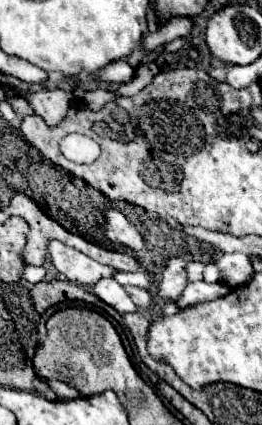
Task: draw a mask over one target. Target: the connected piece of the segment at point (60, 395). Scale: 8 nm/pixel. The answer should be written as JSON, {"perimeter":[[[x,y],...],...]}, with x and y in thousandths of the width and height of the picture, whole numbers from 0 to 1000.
{"perimeter":[[[156,887],[202,920],[210,920],[210,929],[218,929],[218,939],[240,939],[240,944],[263,944],[263,939],[302,939],[302,934],[317,934],[294,915],[279,915],[279,911],[263,911],[263,906],[248,906],[248,901],[233,901],[233,896],[187,896],[187,892],[172,892],[172,887]]]}

